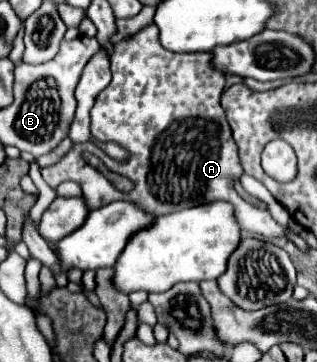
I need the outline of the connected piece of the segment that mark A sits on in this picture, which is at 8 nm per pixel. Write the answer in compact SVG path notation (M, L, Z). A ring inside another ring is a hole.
M155 24L143 28L133 36L133 40L123 40L117 42L111 54L111 72L113 80L111 84L101 90L95 98L95 106L91 108L91 136L97 142L115 142L121 148L129 152L127 160L113 160L107 156L95 142L83 142L83 144L73 144L73 148L55 164L45 166L41 170L43 180L55 190L61 182L73 180L81 186L83 198L87 202L89 210L107 206L115 200L125 200L135 206L139 206L145 214L151 216L161 216L161 214L171 214L175 210L215 202L215 200L227 200L235 208L235 220L239 226L263 234L263 236L285 236L283 228L271 218L267 210L259 210L247 200L243 200L233 184L241 178L243 168L237 156L237 146L233 142L229 124L225 120L225 112L219 104L223 86L225 86L225 76L219 74L209 66L211 54L171 54L169 50L163 50L159 46L159 30L155 30ZM83 150L89 150L97 158L105 162L105 166L121 176L129 176L129 180L135 184L131 192L119 192L99 170L89 166L83 160Z

